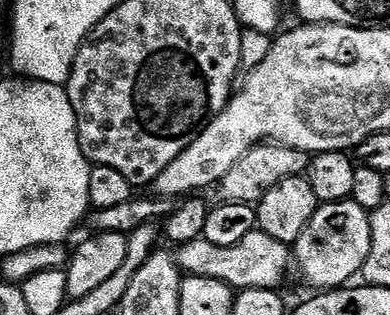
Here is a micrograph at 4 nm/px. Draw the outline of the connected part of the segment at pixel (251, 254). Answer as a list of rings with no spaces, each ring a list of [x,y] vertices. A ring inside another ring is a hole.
[[[261,231],[244,235],[244,239],[240,239],[240,243],[232,243],[232,247],[216,247],[216,243],[208,243],[206,237],[197,237],[177,246],[172,256],[185,276],[216,279],[235,291],[278,289],[286,277],[286,268],[292,265],[291,250],[280,243],[280,239],[272,239],[272,235]]]

